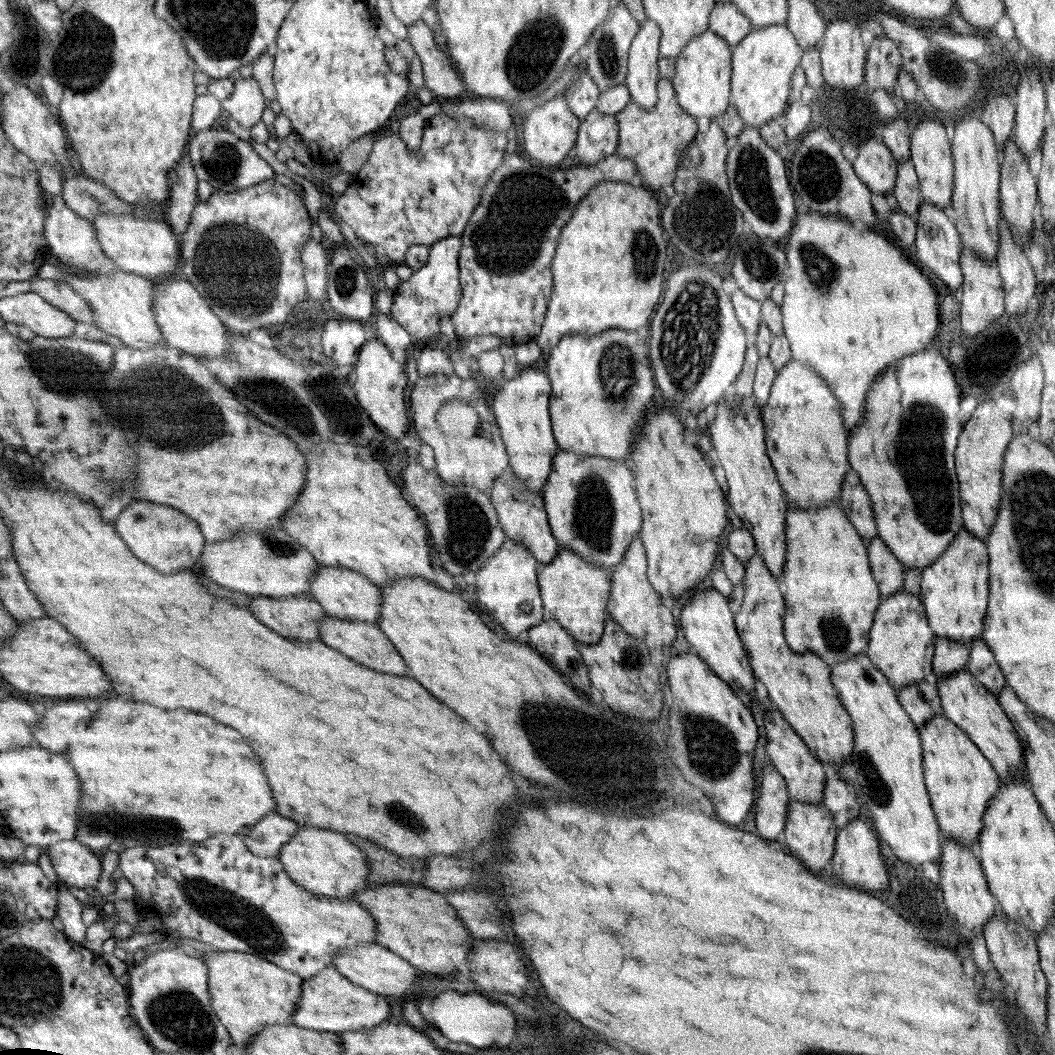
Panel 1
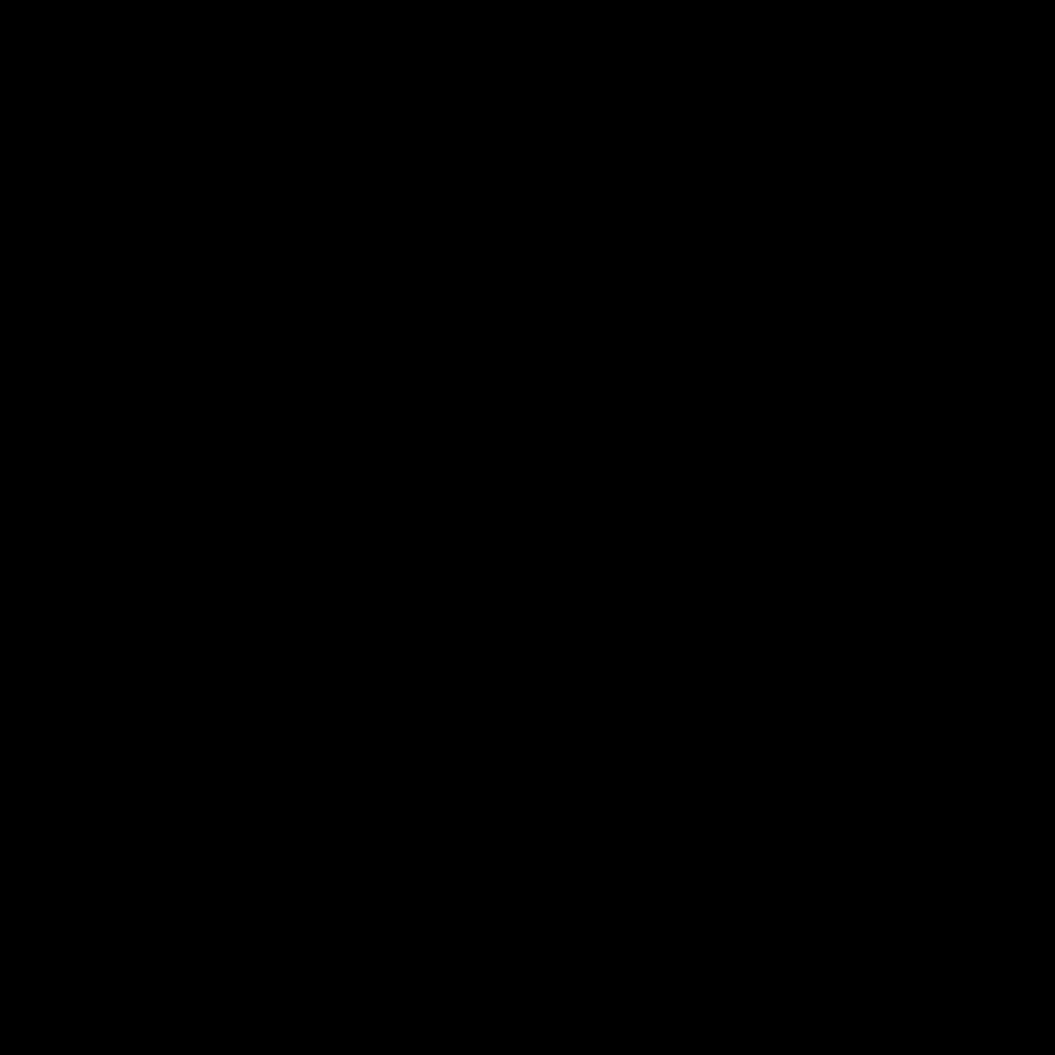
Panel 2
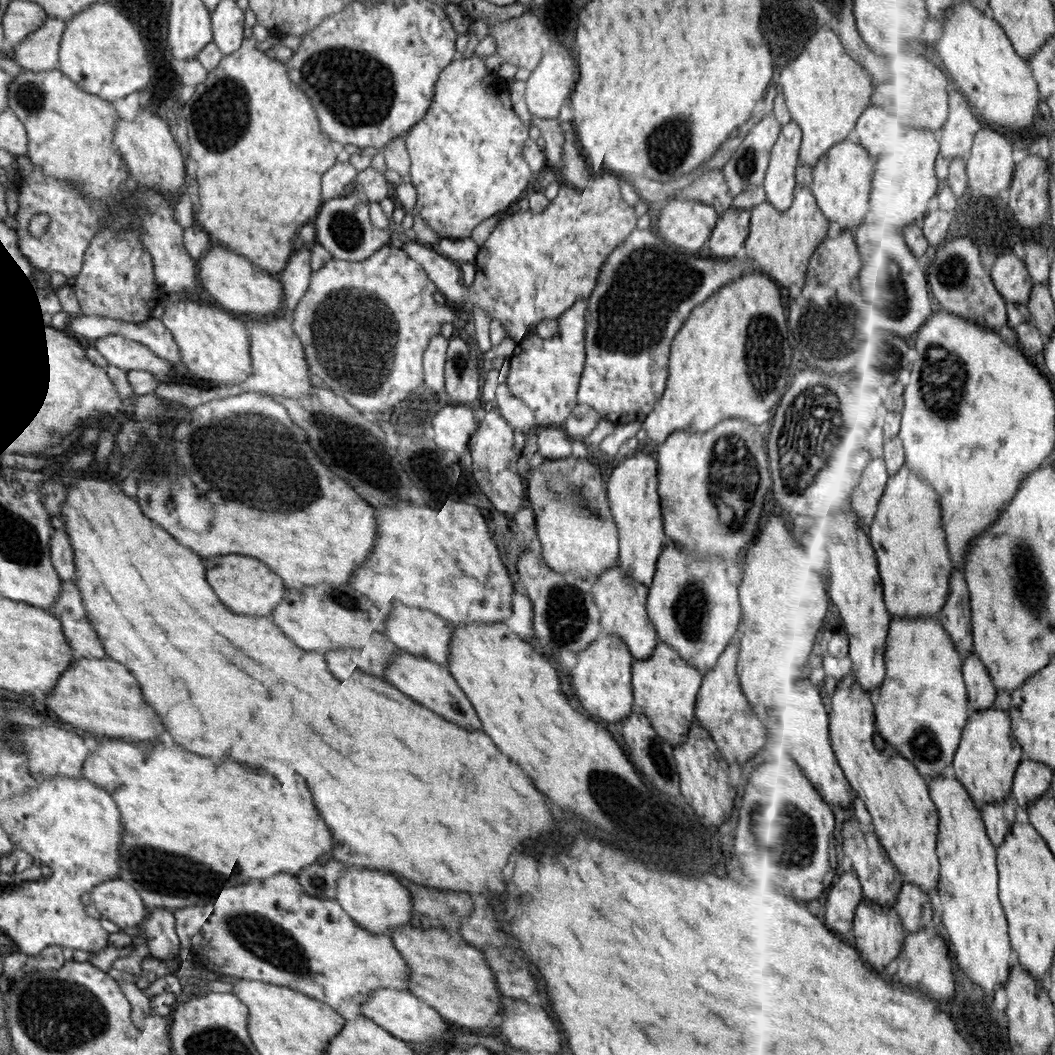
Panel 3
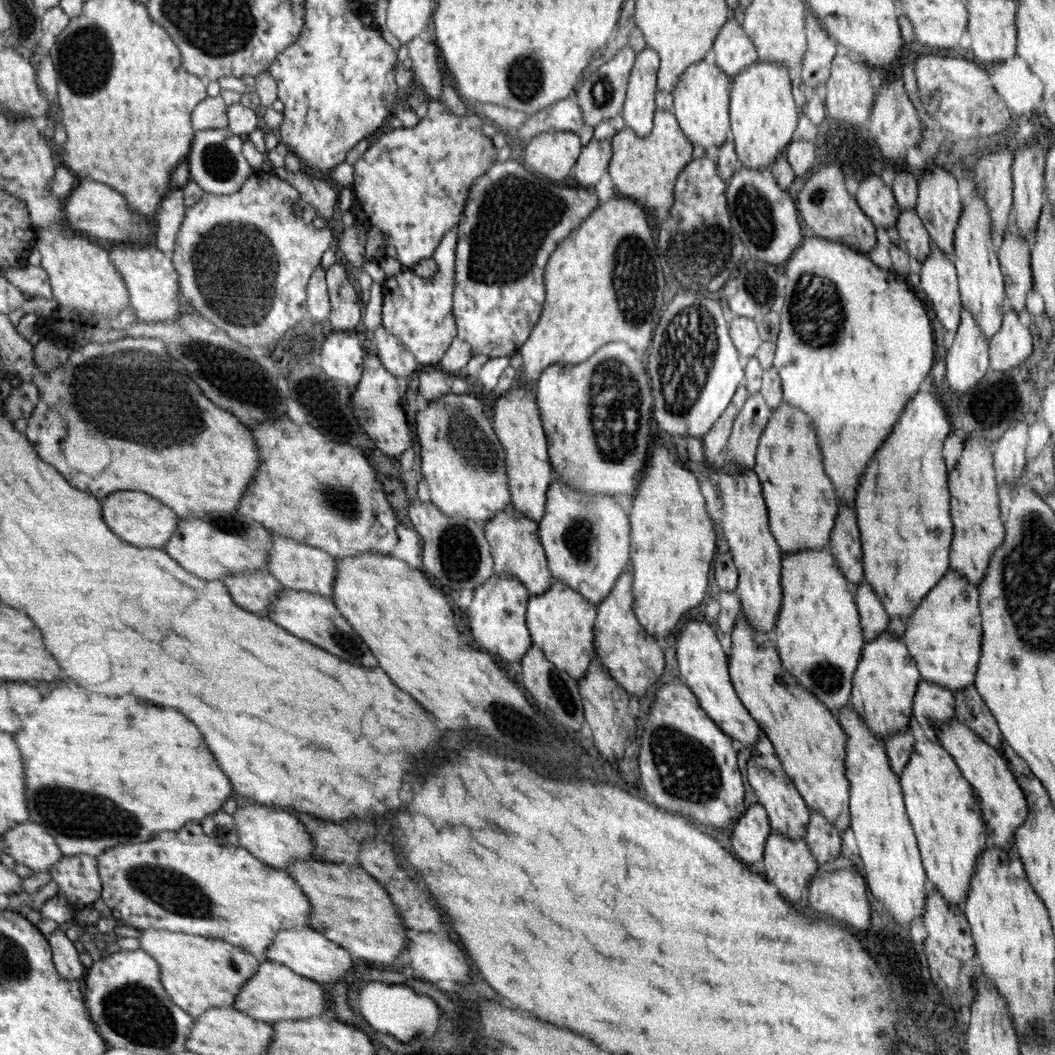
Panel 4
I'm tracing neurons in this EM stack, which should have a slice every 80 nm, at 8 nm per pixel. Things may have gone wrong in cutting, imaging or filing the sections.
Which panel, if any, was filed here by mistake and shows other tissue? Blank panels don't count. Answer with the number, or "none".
none

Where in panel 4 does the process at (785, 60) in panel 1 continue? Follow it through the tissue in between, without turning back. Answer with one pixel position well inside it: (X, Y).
(764, 118)

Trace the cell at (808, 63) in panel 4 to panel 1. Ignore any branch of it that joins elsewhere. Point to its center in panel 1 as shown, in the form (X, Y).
(806, 23)

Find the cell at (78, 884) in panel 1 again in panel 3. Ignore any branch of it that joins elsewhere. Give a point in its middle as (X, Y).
(118, 900)

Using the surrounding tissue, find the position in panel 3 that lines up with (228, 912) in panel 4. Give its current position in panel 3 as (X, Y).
(310, 961)

